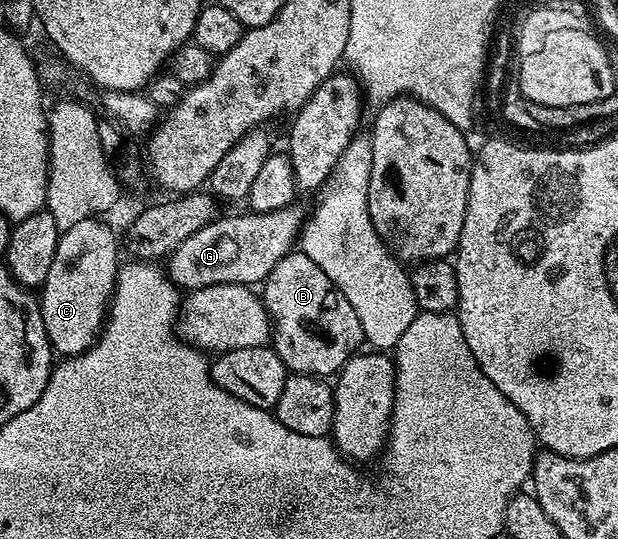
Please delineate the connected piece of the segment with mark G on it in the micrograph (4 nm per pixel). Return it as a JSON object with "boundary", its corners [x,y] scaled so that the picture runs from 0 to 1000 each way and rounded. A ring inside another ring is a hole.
{"boundary":[[[471,380],[434,395],[366,399],[311,432],[272,475],[272,508],[283,532],[301,544],[337,529],[362,525],[422,527],[440,506],[447,484],[460,477],[484,449],[492,419],[492,391]]]}

